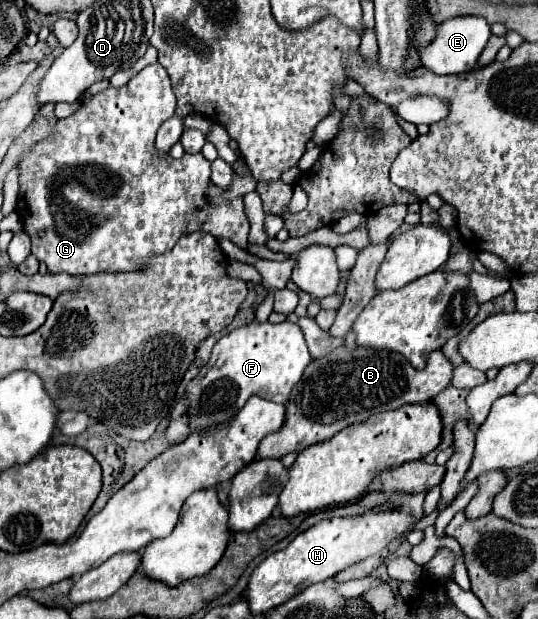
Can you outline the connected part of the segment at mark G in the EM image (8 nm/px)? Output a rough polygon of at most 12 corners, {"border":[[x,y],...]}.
{"border":[[167,71],[97,93],[21,159],[51,273],[143,269],[185,233],[247,247],[211,161],[155,147]]}

